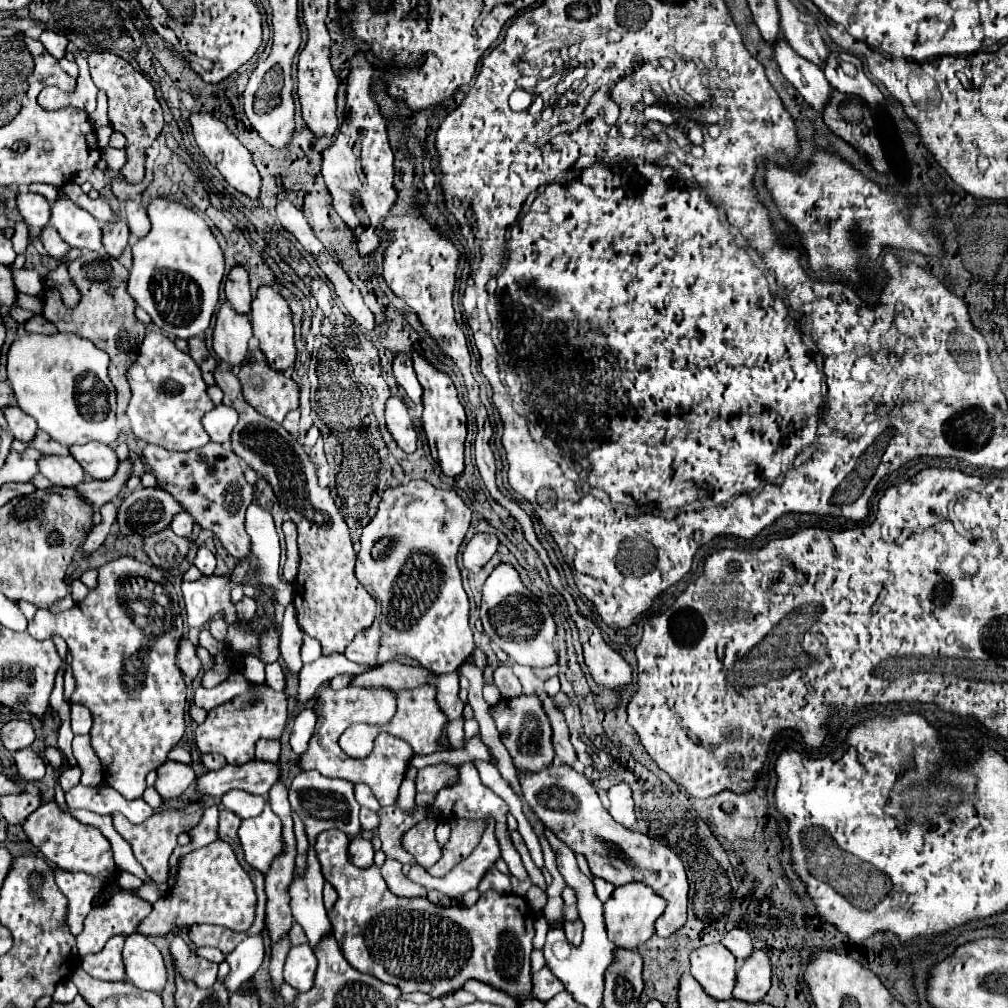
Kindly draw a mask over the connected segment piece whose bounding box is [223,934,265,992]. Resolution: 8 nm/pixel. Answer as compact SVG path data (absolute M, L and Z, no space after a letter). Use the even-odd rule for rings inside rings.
M261 934L247 936L235 950L233 954L227 956L227 962L231 966L231 974L223 980L229 988L229 992L237 992L237 988L247 982L261 966L265 954L263 938Z

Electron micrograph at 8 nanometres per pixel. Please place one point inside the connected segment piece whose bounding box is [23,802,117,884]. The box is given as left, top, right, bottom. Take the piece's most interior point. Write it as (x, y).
(69, 844)

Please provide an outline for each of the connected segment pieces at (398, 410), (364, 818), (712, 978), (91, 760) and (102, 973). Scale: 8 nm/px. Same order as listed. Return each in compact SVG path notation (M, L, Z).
M391 396L385 404L385 420L387 420L387 430L397 442L397 446L403 452L415 452L417 450L417 432L415 426L409 418L407 406L401 398Z
M365 806L361 808L359 818L361 818L361 828L363 828L363 830L375 830L375 828L379 826L379 818L377 818L377 814L375 814L373 810L365 808Z
M707 944L691 952L691 976L709 996L727 1000L735 988L735 974L735 956L723 944Z
M89 734L73 738L73 754L79 762L79 768L83 770L81 784L83 786L99 786L103 782L101 780L101 762L97 760L97 754L93 752Z
M113 936L105 948L97 954L87 954L81 958L81 968L101 980L123 980L125 968L121 960L121 948L123 948L125 938L123 936Z

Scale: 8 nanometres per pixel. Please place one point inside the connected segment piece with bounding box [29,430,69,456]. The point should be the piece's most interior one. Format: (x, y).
(43, 443)

